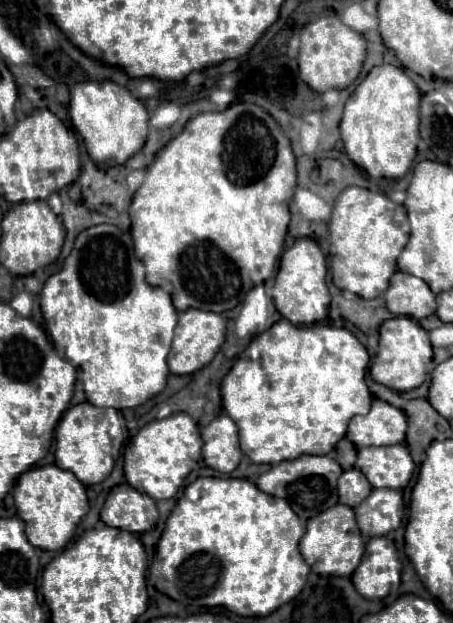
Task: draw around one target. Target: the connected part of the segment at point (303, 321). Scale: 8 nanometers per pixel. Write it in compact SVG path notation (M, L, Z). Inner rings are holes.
M300 237L288 251L284 251L280 259L276 283L272 289L272 299L278 313L286 317L292 325L306 327L306 325L326 319L328 305L330 305L330 293L326 287L326 261L314 239Z

